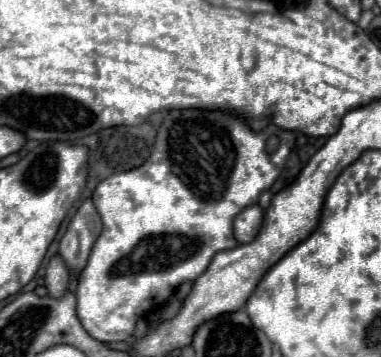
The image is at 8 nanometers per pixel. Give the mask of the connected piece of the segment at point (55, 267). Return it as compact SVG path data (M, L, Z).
M55 255L49 265L47 265L47 273L45 273L45 287L49 291L49 297L63 297L67 293L67 285L69 285L69 273L61 261L59 255Z

